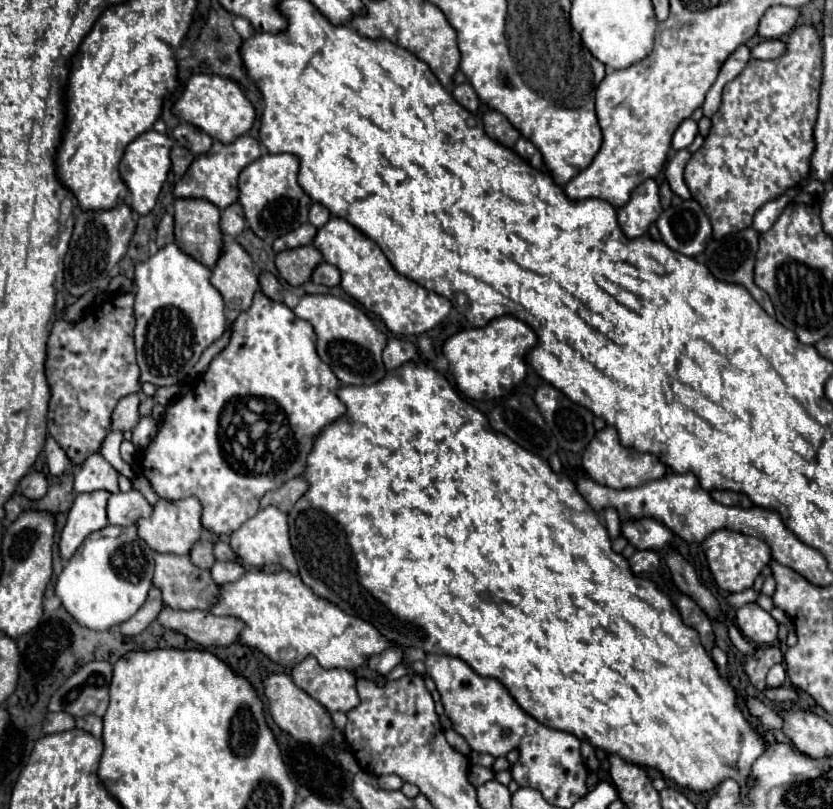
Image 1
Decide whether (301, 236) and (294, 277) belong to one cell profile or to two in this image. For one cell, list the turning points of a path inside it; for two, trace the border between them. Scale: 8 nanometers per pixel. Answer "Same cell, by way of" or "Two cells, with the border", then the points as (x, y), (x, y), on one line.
Two cells, with the border (276, 253), (283, 252), (284, 250), (299, 248), (300, 246), (307, 246), (308, 244), (312, 243)

